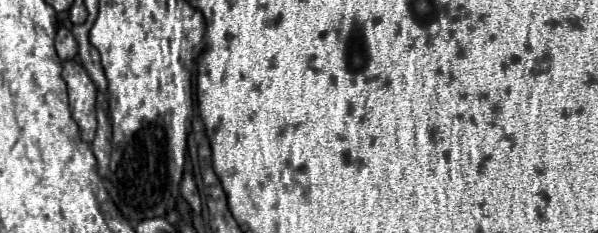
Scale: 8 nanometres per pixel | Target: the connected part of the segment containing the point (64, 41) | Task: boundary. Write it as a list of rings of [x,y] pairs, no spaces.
[[[60,26],[58,34],[56,34],[56,52],[58,52],[58,56],[60,56],[62,62],[72,60],[78,54],[78,44],[76,44],[72,32],[66,30],[64,26]]]

